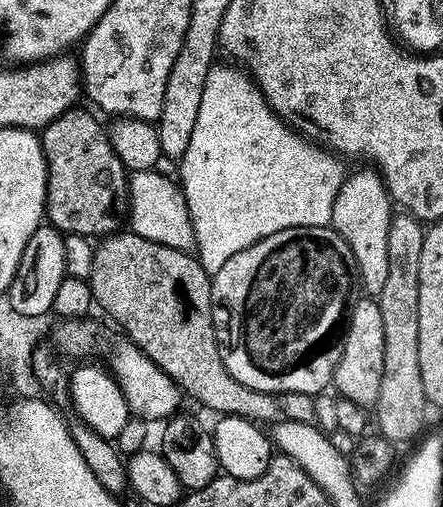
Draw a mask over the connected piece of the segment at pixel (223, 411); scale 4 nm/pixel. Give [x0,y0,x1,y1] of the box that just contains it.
[86,230,279,424]

